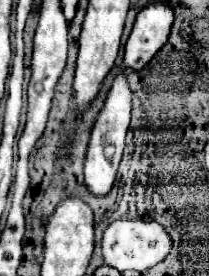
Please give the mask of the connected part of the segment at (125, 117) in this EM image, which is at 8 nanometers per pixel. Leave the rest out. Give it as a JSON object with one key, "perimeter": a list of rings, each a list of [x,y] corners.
{"perimeter":[[[122,72],[120,76],[116,76],[112,90],[108,92],[106,104],[104,104],[102,112],[98,114],[98,120],[90,134],[90,146],[88,146],[88,154],[86,154],[86,162],[84,162],[84,176],[86,176],[86,188],[92,196],[110,194],[110,190],[116,182],[116,172],[118,172],[118,164],[122,158],[122,150],[124,150],[124,138],[128,132],[128,124],[130,124],[130,102],[132,102],[130,88],[128,88],[126,76]]]}

